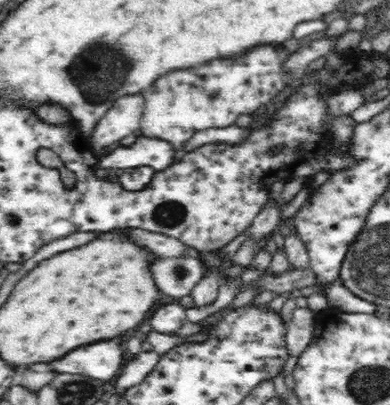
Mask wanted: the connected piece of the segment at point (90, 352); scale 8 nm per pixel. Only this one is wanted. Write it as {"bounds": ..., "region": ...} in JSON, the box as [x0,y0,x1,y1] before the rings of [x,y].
{"bounds":[50,340,122,381],"region":[[[104,340],[90,346],[82,346],[62,358],[62,362],[54,362],[50,366],[58,374],[78,374],[99,381],[107,381],[116,376],[122,364],[122,348],[118,340]]]}

